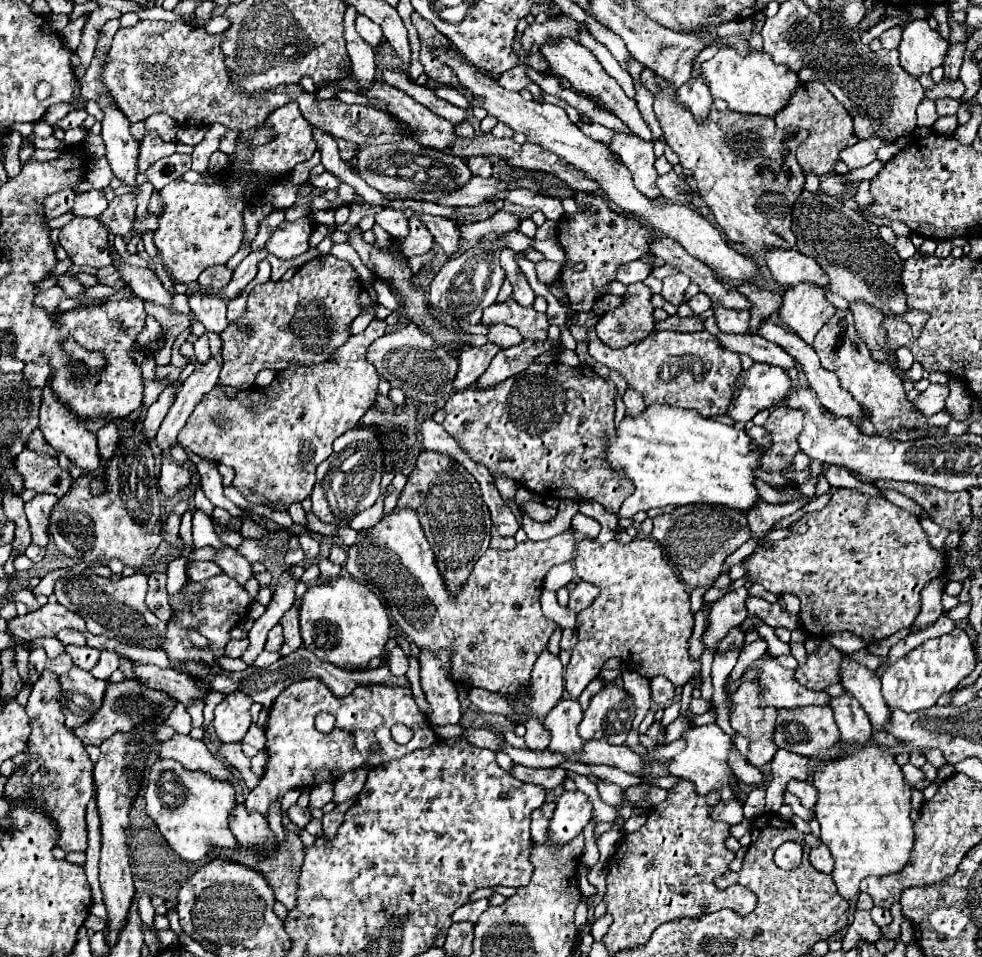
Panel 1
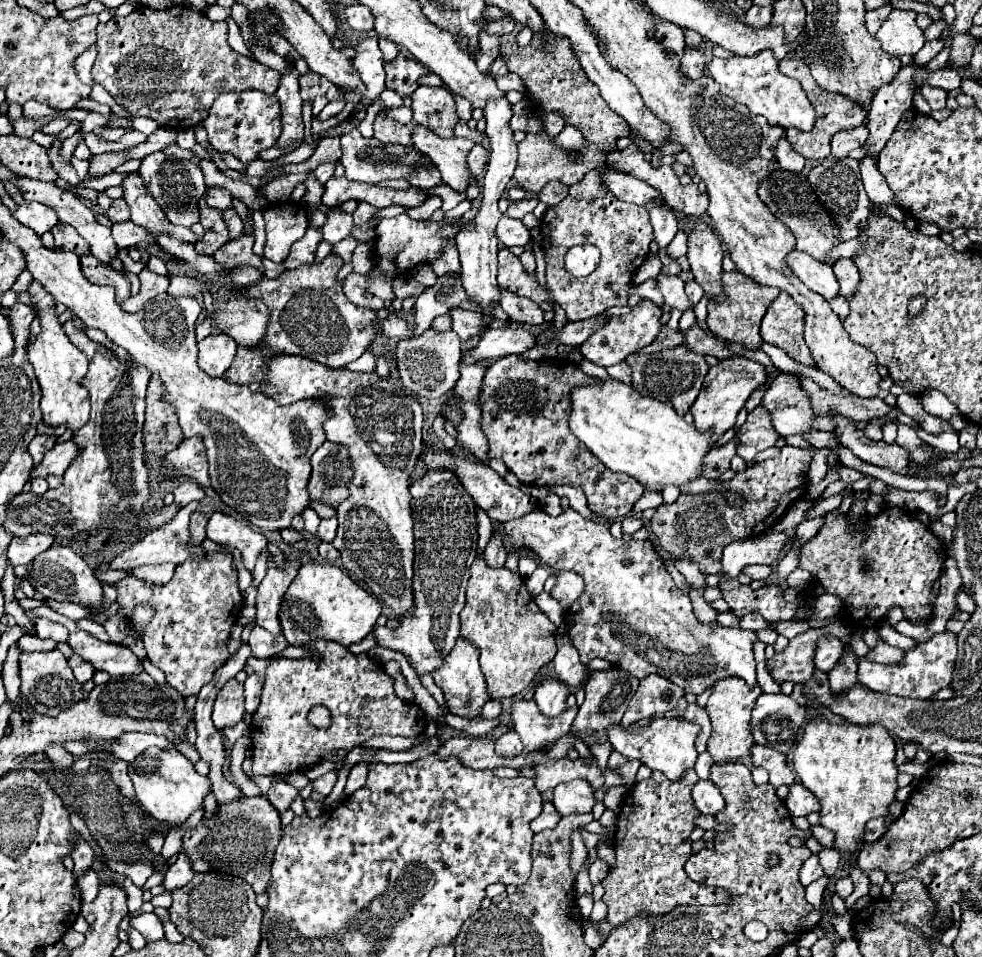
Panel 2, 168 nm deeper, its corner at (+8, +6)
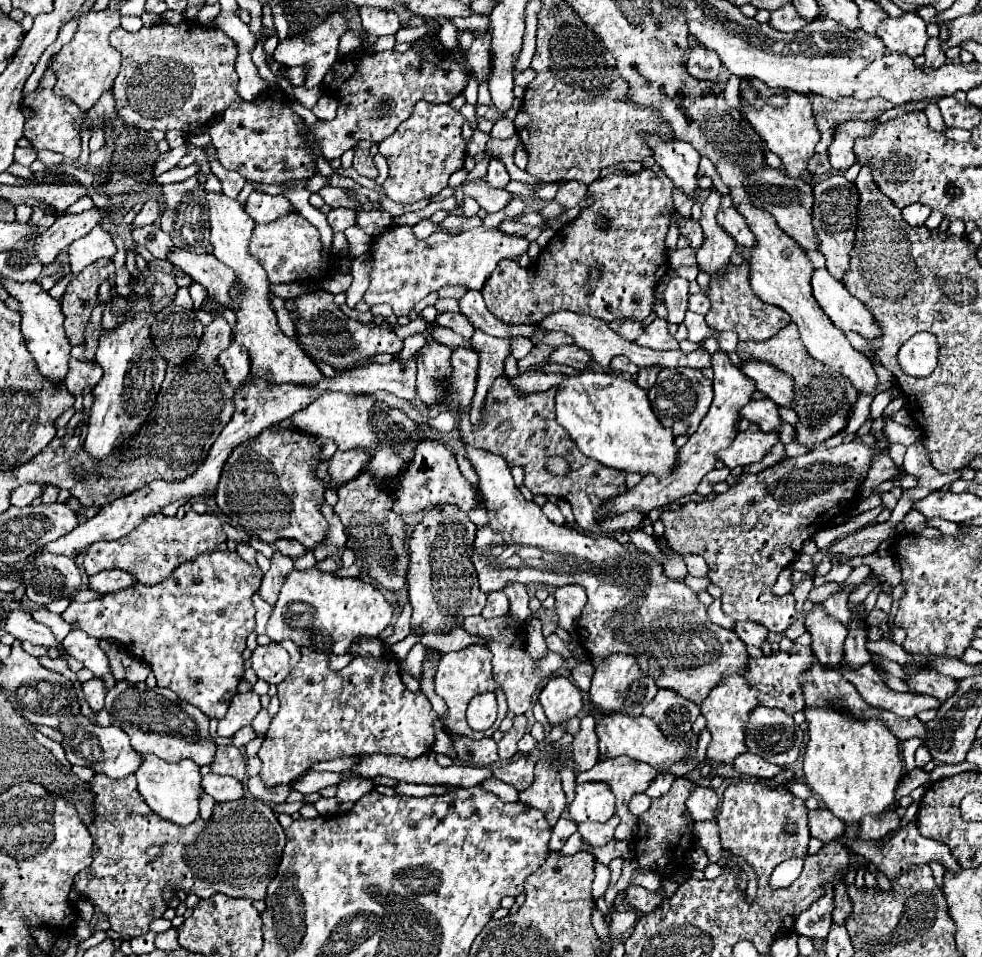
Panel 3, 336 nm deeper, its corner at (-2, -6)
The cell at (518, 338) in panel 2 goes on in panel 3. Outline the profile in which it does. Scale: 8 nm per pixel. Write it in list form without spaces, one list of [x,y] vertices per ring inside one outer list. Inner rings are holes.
[[[559,346],[559,348],[553,348],[553,352],[549,354],[549,362],[567,364],[567,366],[583,370],[591,362],[591,356],[589,352],[579,350],[577,346]]]

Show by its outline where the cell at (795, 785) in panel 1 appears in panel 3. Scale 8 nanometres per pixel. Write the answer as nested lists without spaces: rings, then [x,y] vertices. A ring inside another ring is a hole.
[[[827,808],[809,810],[809,830],[811,836],[817,836],[823,844],[835,840],[839,834],[845,834],[843,822],[839,822],[839,818],[835,818]]]

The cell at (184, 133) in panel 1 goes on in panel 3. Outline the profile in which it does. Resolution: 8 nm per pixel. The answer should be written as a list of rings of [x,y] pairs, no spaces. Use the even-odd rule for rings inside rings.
[[[253,190],[247,204],[245,204],[245,212],[257,222],[257,224],[267,224],[273,222],[277,216],[283,216],[283,212],[291,212],[291,204],[283,194],[271,196],[271,194],[263,194],[259,190]]]

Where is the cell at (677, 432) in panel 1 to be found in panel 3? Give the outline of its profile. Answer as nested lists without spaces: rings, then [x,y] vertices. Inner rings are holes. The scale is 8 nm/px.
[[[585,370],[579,378],[565,378],[559,384],[555,404],[557,422],[585,456],[627,474],[667,478],[675,472],[679,460],[675,436],[671,428],[659,422],[651,410],[647,392],[633,380],[611,378],[603,370]]]

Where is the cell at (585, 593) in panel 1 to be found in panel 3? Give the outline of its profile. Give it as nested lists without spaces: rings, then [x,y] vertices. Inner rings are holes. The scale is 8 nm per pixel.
[[[559,586],[555,590],[555,614],[559,618],[559,626],[573,632],[585,604],[587,596],[581,586]]]

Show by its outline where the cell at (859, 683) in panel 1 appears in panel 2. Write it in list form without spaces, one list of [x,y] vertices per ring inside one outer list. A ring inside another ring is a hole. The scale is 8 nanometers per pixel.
[[[819,638],[817,640],[817,654],[815,666],[823,672],[829,672],[843,654],[843,644],[837,638]]]

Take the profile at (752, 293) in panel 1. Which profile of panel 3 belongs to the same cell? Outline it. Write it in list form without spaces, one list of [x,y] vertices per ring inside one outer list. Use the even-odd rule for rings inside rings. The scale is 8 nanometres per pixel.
[[[747,262],[741,266],[729,266],[727,268],[727,276],[725,278],[711,278],[711,290],[707,292],[709,300],[711,300],[711,310],[707,312],[705,320],[711,328],[715,330],[731,330],[737,332],[741,342],[747,340],[755,340],[755,342],[763,342],[771,336],[775,336],[783,326],[787,326],[787,322],[791,320],[787,312],[783,312],[779,306],[771,306],[765,304],[763,300],[759,300],[751,286],[749,286],[749,266]]]

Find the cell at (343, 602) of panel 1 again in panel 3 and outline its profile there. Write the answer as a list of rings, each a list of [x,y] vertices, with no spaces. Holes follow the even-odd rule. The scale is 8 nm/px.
[[[317,568],[311,570],[293,570],[281,588],[279,600],[273,608],[273,614],[267,624],[267,636],[271,640],[293,640],[299,646],[307,646],[325,654],[347,654],[353,646],[353,642],[361,636],[379,636],[391,622],[391,606],[385,600],[385,596],[369,582],[363,582],[359,578],[337,578],[329,572],[321,572]]]

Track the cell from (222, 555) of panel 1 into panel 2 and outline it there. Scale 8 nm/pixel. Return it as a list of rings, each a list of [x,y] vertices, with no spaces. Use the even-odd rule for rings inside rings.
[[[192,501],[187,506],[183,506],[181,512],[167,526],[149,532],[145,538],[141,538],[139,542],[135,542],[131,548],[127,548],[121,554],[117,554],[109,562],[109,568],[111,570],[133,570],[135,566],[141,566],[141,564],[161,564],[161,562],[181,564],[181,562],[185,562],[191,556],[193,558],[203,558],[203,546],[191,546],[191,548],[187,548],[187,542],[189,542],[189,530],[187,530],[189,516],[191,516],[191,512],[197,510],[197,507],[197,501]]]

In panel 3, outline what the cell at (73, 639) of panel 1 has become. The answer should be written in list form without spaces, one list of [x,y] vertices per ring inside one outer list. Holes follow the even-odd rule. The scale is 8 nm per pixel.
[[[13,610],[7,620],[5,620],[5,630],[9,634],[13,634],[17,640],[29,640],[33,644],[55,648],[59,654],[67,654],[65,646],[55,638],[55,634],[51,632],[51,628],[47,628],[45,624],[39,624],[31,618],[29,612],[21,612],[21,610]]]

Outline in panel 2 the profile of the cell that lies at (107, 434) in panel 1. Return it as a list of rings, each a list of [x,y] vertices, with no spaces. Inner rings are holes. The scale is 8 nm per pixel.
[[[71,440],[59,442],[59,444],[55,444],[55,448],[51,448],[51,450],[43,456],[41,464],[37,464],[29,476],[31,476],[31,478],[47,478],[49,474],[53,474],[53,476],[63,476],[63,472],[67,470],[67,466],[71,464],[71,460],[73,460],[77,454],[79,454],[79,450],[77,450],[77,446],[75,446]]]

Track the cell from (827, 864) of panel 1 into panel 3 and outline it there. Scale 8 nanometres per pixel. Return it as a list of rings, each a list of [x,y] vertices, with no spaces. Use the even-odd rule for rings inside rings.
[[[831,882],[823,884],[823,896],[811,904],[811,908],[807,908],[803,914],[799,914],[799,918],[795,920],[795,932],[809,936],[809,938],[825,938],[831,930],[833,918],[833,888]]]

